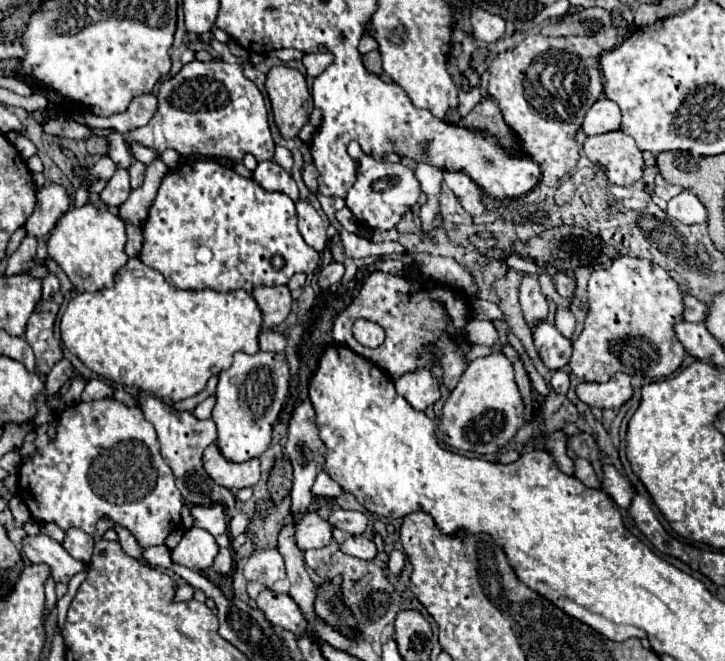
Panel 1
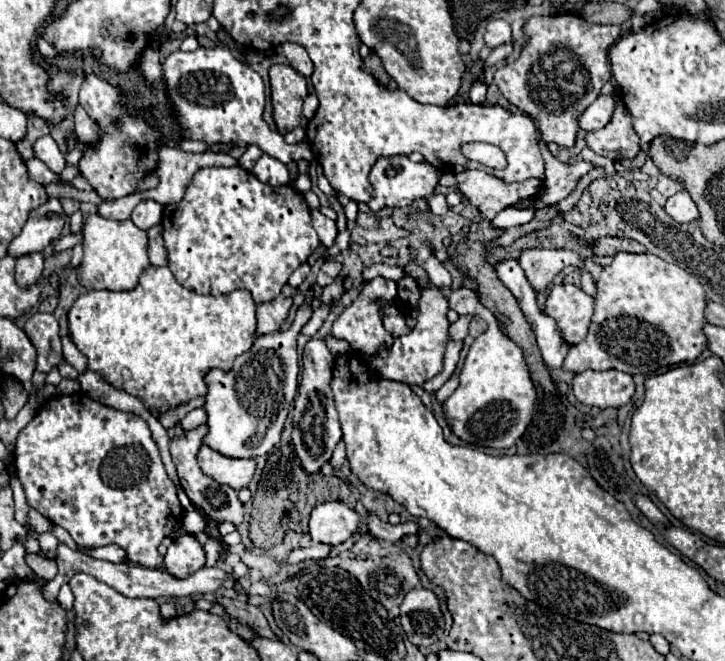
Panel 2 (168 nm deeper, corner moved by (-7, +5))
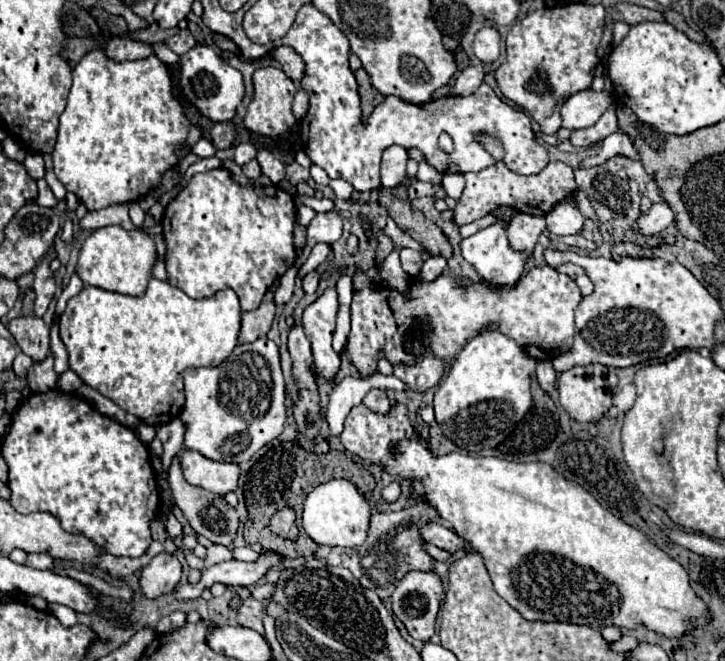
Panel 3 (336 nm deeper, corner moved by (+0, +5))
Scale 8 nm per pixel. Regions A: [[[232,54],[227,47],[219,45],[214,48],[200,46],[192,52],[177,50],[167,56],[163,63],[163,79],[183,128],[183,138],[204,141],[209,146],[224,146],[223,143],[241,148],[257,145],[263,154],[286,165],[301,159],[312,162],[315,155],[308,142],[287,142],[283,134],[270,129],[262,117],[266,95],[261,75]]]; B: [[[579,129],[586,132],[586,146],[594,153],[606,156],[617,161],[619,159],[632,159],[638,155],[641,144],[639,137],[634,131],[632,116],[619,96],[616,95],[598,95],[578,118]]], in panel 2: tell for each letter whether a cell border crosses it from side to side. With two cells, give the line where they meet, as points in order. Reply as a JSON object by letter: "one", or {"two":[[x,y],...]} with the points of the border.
{"A":"one","B":{"two":[[616,96],[614,98],[614,108],[609,119],[600,128],[586,132]]}}

